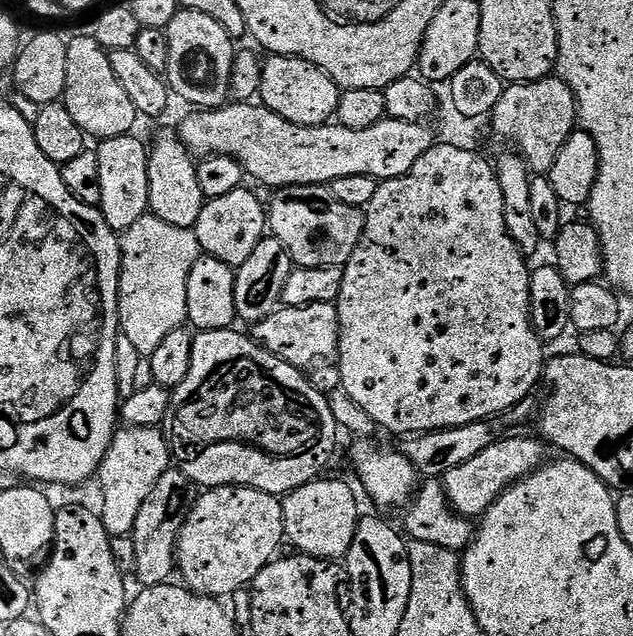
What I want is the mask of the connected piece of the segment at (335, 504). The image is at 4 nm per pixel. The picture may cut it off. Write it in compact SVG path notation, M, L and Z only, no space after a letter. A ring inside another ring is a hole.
M322 477L313 480L312 483L303 485L299 489L295 489L289 495L284 496L281 508L283 509L283 521L285 522L285 538L291 544L294 543L296 550L302 555L310 555L316 559L327 559L330 561L344 560L345 554L351 549L351 541L355 537L355 529L357 528L357 521L359 518L359 512L357 512L357 495L344 483L341 479L329 479L330 477Z

